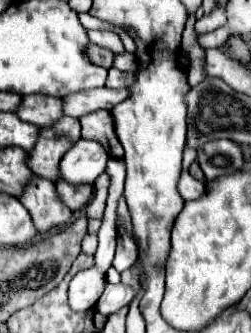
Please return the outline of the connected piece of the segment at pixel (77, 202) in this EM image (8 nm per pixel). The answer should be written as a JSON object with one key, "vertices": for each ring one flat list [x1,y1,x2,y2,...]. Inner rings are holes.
{"vertices":[[59,179,59,183,55,183,55,187,57,187,59,195,61,195,61,201,71,211,77,211,83,205,87,205,91,195,93,195,93,185,89,185,89,183,85,183,85,185,71,185,65,179]]}

